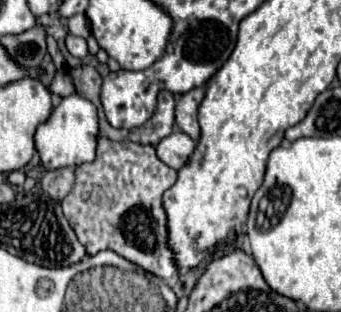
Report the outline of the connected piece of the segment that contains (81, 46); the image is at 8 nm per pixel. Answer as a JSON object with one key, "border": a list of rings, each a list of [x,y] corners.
{"border":[[[69,34],[67,36],[67,50],[71,52],[71,56],[75,58],[85,58],[89,52],[87,52],[87,42],[85,38],[79,38],[79,36],[73,36]]]}

